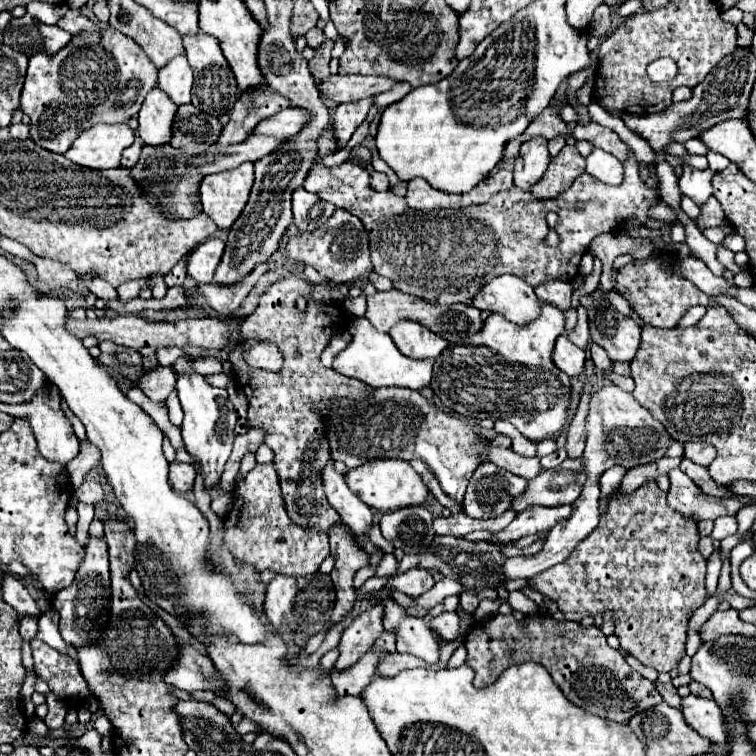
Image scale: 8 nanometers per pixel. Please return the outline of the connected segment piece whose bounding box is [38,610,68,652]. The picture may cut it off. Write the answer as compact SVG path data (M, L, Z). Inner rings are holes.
M44 612L38 618L38 638L42 638L46 644L50 644L52 648L60 650L60 652L68 652L66 642L58 636L58 612Z

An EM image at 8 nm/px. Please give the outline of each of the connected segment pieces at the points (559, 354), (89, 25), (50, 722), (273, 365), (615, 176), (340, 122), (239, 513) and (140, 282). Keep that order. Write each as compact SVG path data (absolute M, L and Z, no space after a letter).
M566 334L558 336L556 346L554 346L554 356L552 356L554 364L566 372L568 376L578 376L584 370L584 360L586 360L586 352L582 348L578 348L576 344L572 344Z
M68 10L58 20L58 26L70 34L82 34L82 32L94 32L96 30L96 24L88 16L84 16L80 10Z
M52 692L46 696L46 704L48 704L48 714L44 718L46 726L52 730L64 728L64 716L66 716L66 704L60 702Z
M260 342L246 352L246 362L250 364L250 368L262 368L262 370L276 372L282 368L282 354L278 352L274 344Z
M594 148L588 154L586 162L588 162L586 172L592 174L594 178L598 178L606 184L620 184L622 182L622 174L624 174L622 162L618 162L618 158L614 158L612 154Z
M358 100L358 102L348 102L348 104L338 104L336 114L334 114L334 130L336 138L340 140L340 148L346 146L354 130L364 122L368 110L372 106L372 100Z
M256 464L234 488L234 504L224 518L224 542L236 562L254 566L254 570L272 570L276 574L314 574L330 554L328 534L294 526L282 502L282 490L274 464Z
M138 278L138 280L130 280L130 282L124 282L122 286L118 286L118 296L122 302L128 302L132 298L138 296L138 292L148 286L148 278Z

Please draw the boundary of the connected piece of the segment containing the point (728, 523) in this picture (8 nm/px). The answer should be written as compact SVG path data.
M722 516L714 521L711 538L721 541L726 537L735 534L737 529L738 523L735 516Z

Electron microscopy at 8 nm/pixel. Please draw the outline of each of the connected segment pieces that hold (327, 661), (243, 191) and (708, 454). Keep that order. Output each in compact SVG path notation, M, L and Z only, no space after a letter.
M334 648L324 654L320 660L320 671L323 674L328 674L333 670L335 662L339 656L338 648Z
M246 162L234 170L210 174L202 180L200 200L204 212L218 224L230 228L248 202L254 184L254 164Z
M686 442L684 444L684 456L690 458L694 464L708 466L714 460L716 450L712 444L706 444L706 442Z

